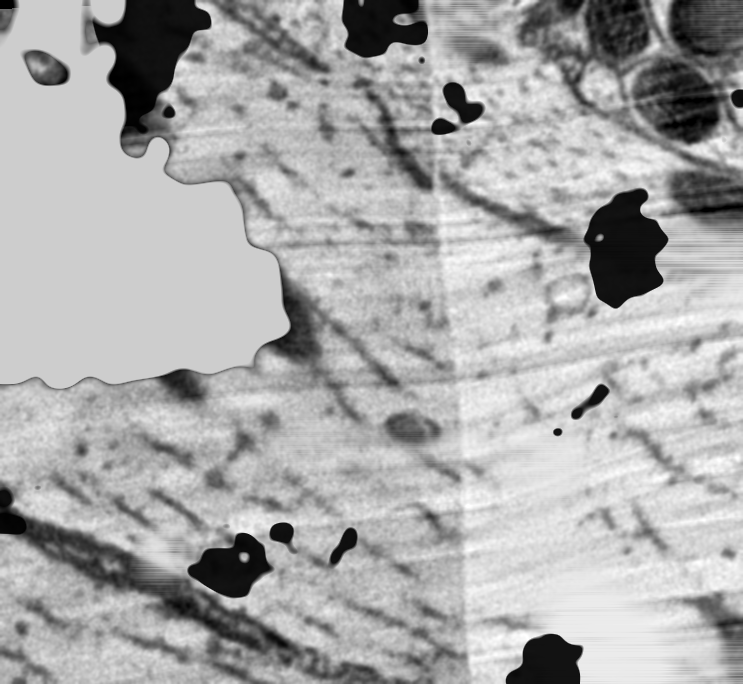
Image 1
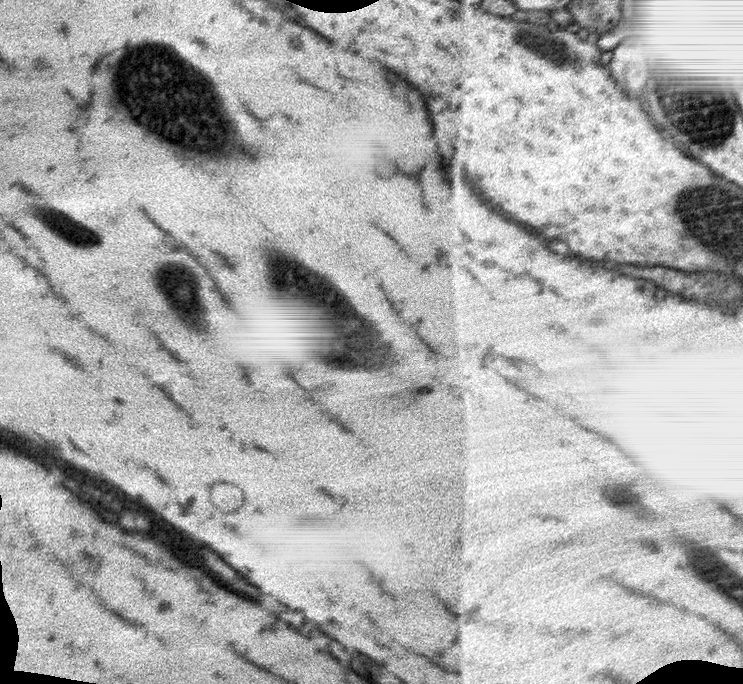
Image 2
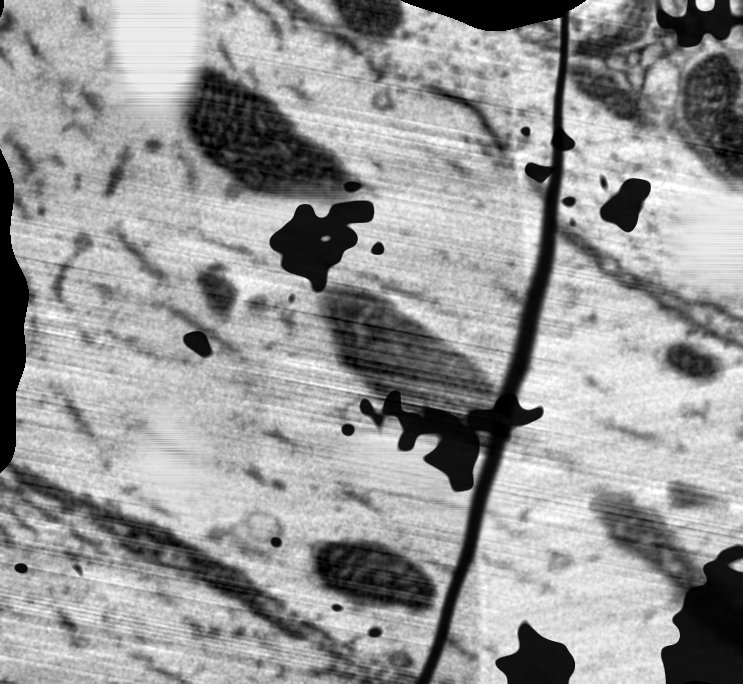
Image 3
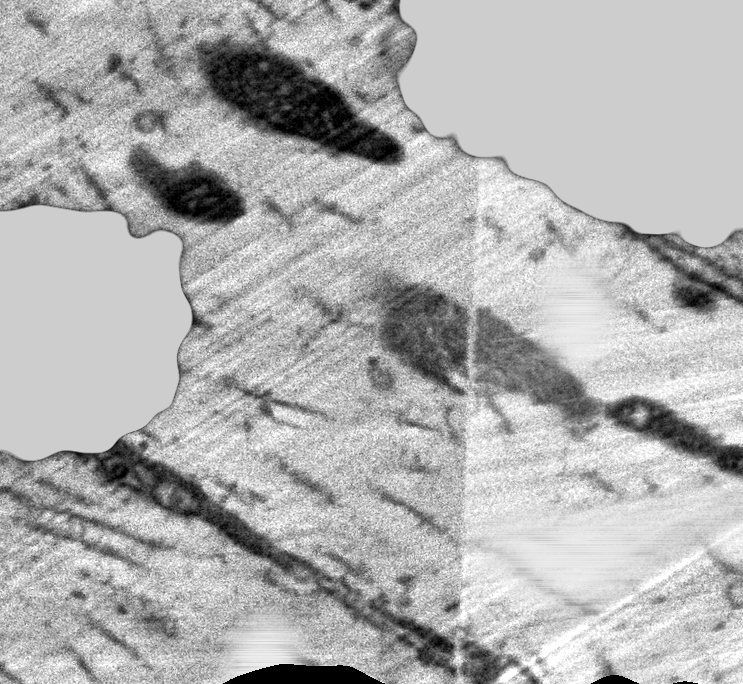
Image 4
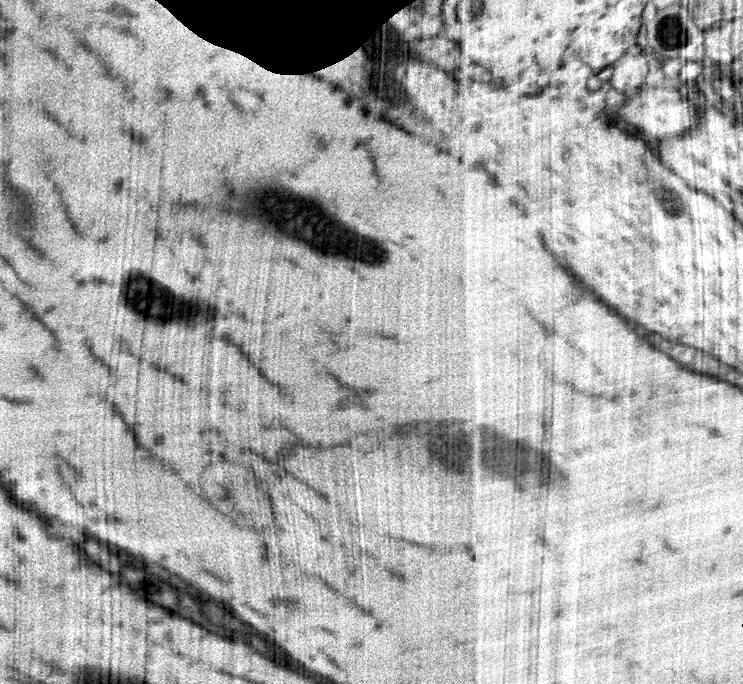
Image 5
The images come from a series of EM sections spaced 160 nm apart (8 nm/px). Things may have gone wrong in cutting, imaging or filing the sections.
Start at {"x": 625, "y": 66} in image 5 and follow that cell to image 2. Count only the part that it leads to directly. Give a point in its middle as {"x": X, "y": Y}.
{"x": 631, "y": 61}

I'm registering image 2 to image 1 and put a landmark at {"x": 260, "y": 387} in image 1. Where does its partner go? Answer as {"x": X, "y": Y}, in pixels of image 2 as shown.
{"x": 291, "y": 372}

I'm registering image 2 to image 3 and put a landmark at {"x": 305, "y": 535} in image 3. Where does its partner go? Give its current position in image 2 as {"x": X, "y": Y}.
{"x": 267, "y": 505}

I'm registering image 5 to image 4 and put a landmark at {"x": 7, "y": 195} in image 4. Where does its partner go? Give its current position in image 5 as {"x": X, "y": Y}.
{"x": 1, "y": 324}

